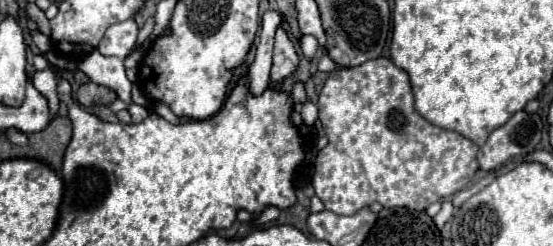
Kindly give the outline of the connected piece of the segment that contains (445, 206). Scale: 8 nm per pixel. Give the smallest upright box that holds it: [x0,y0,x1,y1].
[434,201,454,229]

